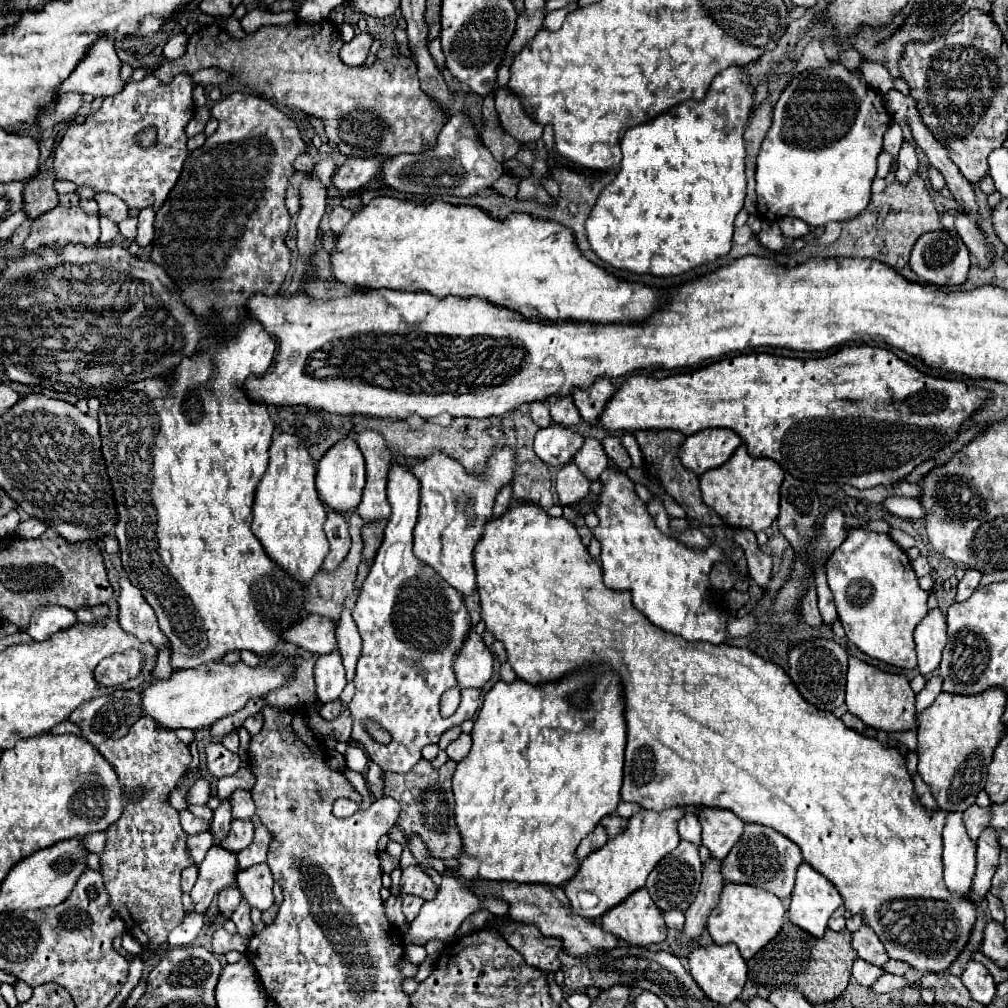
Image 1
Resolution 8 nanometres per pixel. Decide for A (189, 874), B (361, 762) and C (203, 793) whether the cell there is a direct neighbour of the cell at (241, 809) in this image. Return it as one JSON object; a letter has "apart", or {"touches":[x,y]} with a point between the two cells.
{"A":"apart","B":"apart","C":"apart"}

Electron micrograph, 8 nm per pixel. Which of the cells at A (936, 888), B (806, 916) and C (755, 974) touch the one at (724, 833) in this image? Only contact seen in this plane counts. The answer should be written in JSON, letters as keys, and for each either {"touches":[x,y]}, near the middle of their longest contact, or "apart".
{"A":{"touches":[725,808]},"B":"apart","C":"apart"}

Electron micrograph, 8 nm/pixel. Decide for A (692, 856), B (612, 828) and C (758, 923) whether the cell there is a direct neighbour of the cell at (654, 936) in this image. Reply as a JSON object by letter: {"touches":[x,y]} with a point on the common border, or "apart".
{"A":{"touches":[652,899]},"B":"apart","C":"apart"}

